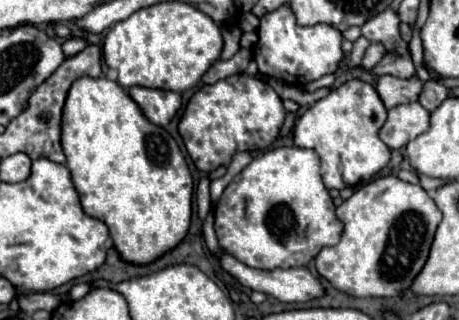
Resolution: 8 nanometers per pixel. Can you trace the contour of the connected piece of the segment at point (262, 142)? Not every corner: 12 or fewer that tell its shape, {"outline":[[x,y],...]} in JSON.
{"outline":[[235,74],[199,88],[177,130],[197,170],[267,150],[285,108]]}

